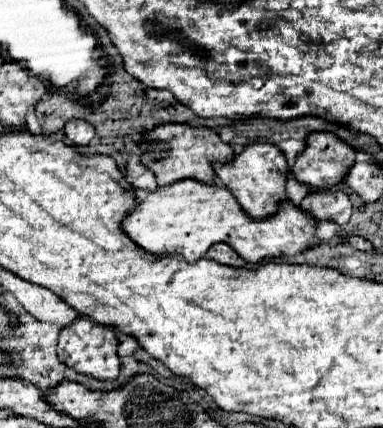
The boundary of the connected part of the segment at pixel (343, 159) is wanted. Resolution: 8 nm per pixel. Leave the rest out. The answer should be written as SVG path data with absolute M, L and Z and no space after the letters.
M312 133L306 143L304 153L292 167L292 175L300 183L318 189L332 189L342 183L350 165L356 161L356 149L332 133Z

